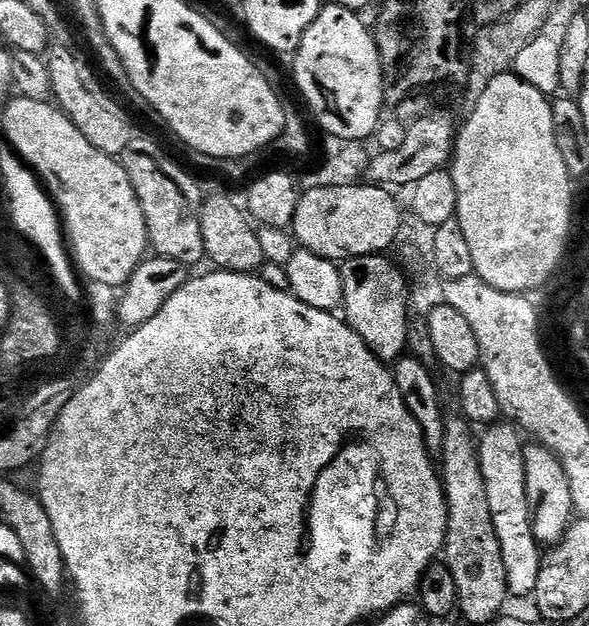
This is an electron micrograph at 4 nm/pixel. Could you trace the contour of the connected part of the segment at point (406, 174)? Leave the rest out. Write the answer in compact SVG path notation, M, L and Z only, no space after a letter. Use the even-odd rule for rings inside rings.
M429 114L426 118L419 119L414 126L412 124L408 127L402 146L395 151L382 150L372 155L367 171L368 181L388 188L416 186L419 180L423 180L423 176L436 170L444 170L450 165L458 133L459 122L449 114Z

